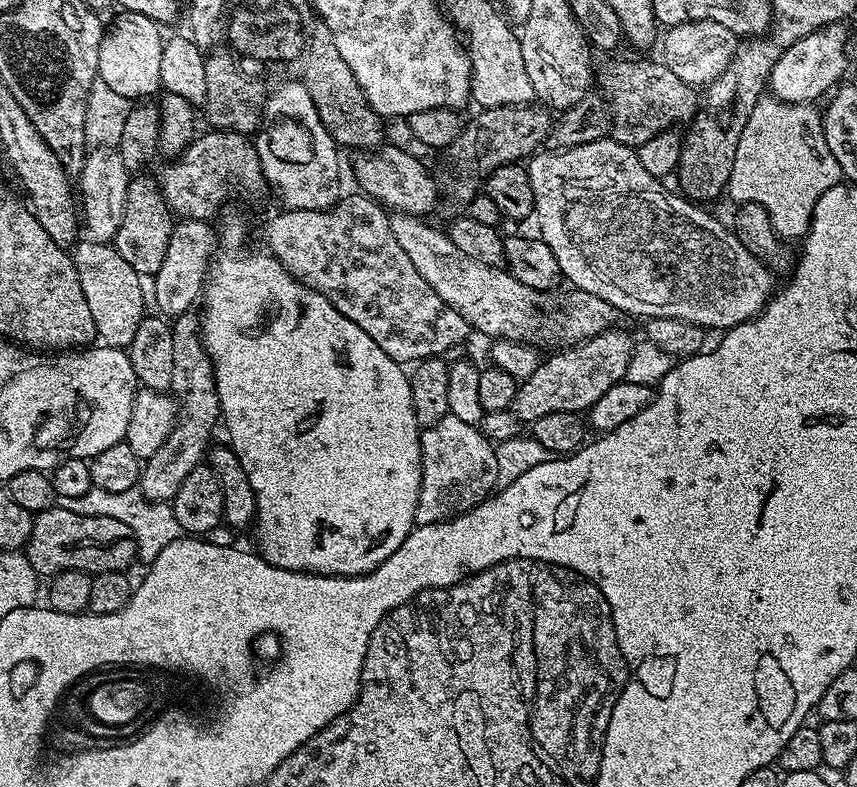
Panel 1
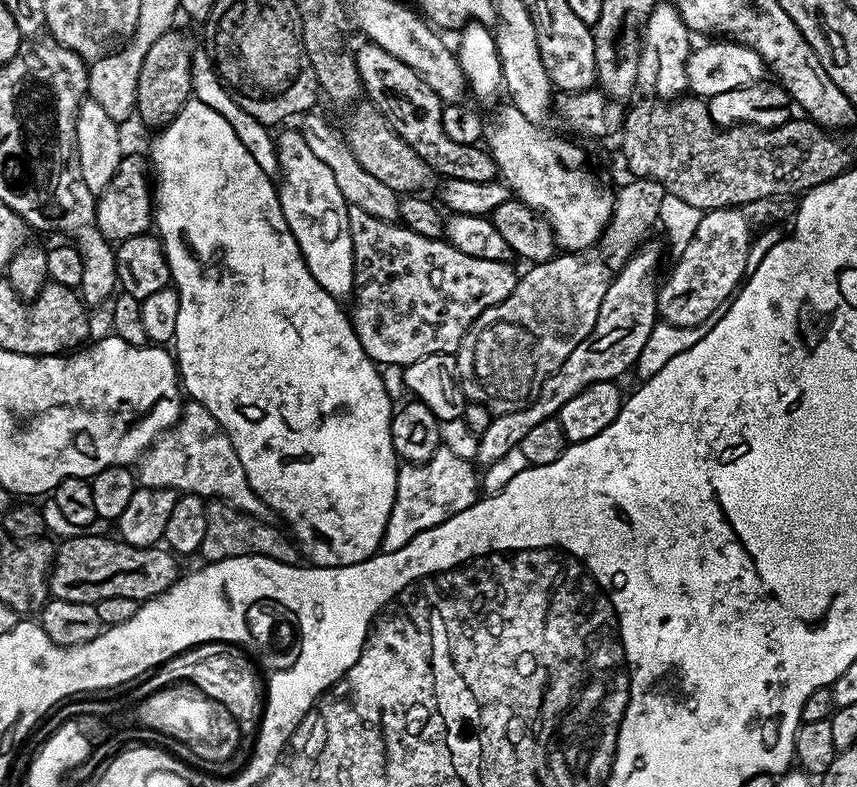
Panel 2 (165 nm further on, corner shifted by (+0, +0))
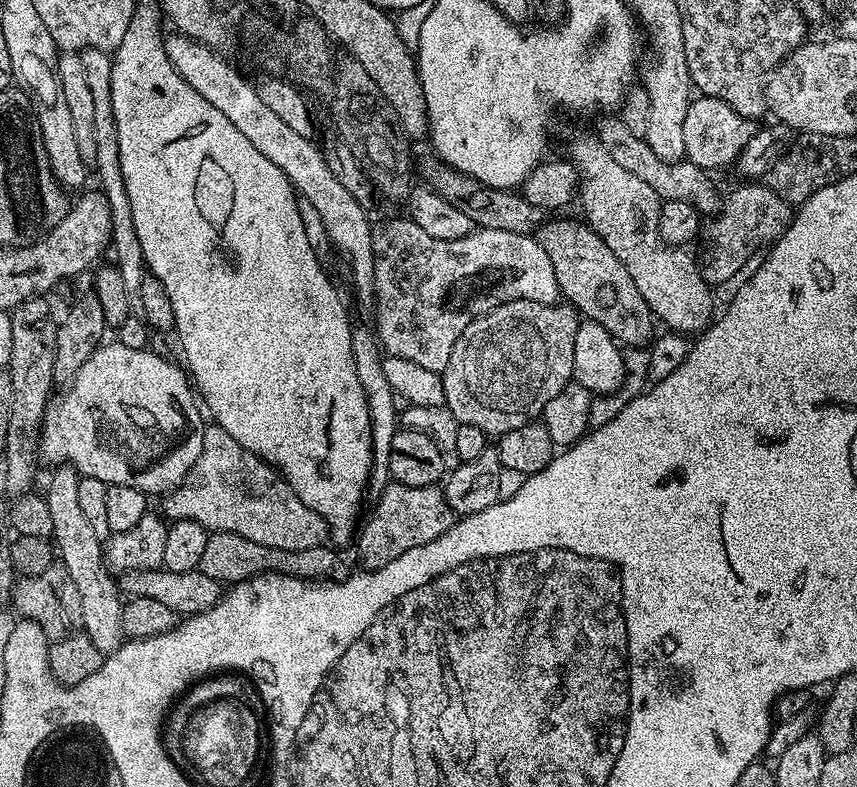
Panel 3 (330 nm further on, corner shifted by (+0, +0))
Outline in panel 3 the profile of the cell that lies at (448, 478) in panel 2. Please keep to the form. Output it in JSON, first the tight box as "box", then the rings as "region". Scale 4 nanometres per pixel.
{"box":[355,482,454,572],"region":[[[389,482],[379,493],[378,500],[380,502],[372,518],[365,528],[363,525],[359,529],[355,541],[356,552],[360,555],[359,567],[370,572],[386,566],[386,562],[394,562],[398,554],[406,554],[406,550],[414,550],[414,546],[426,546],[426,542],[434,542],[434,538],[446,534],[446,530],[450,530],[454,523],[454,513],[440,486],[406,486]]]}

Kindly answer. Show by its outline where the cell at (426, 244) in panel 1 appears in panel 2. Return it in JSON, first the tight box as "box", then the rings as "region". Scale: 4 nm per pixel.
{"box":[298,115,401,221],"region":[[[305,115],[299,121],[301,124],[298,124],[298,131],[302,138],[306,138],[306,146],[310,146],[315,156],[321,162],[326,162],[326,167],[334,173],[334,178],[338,181],[338,190],[342,190],[342,198],[346,198],[351,207],[366,210],[366,214],[374,214],[374,218],[395,221],[400,215],[401,197],[394,190],[390,190],[390,186],[378,182],[378,178],[374,178],[362,168],[358,158],[354,158],[354,150],[350,150],[350,146],[338,131],[337,125],[335,128],[326,117],[316,115]]]}

